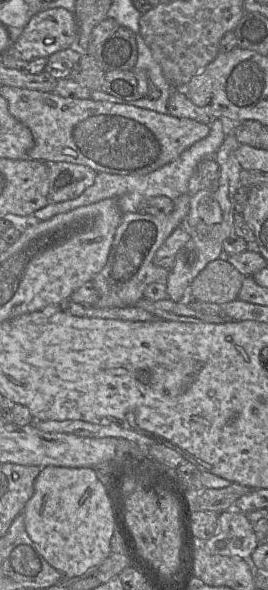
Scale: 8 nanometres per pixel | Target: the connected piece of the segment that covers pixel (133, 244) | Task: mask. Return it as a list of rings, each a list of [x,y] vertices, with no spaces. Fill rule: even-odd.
[[[186,193],[180,196],[174,201],[174,210],[167,216],[153,216],[140,212],[123,214],[121,222],[114,235],[107,263],[92,279],[94,286],[100,295],[98,302],[94,306],[98,308],[125,308],[133,306],[138,300],[144,297],[143,292],[149,284],[161,283],[166,285],[169,276],[169,269],[156,266],[153,259],[155,253],[165,240],[176,228],[181,226],[182,221],[189,212],[190,199],[191,193]]]

